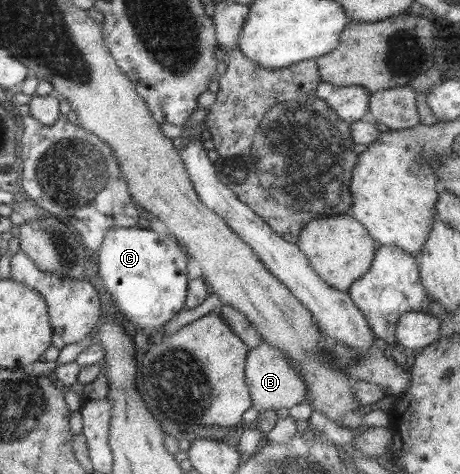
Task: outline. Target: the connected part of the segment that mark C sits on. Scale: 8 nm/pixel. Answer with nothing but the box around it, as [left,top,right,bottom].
[98,228,189,330]

